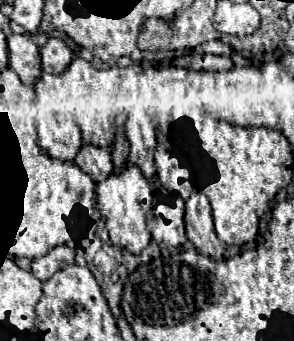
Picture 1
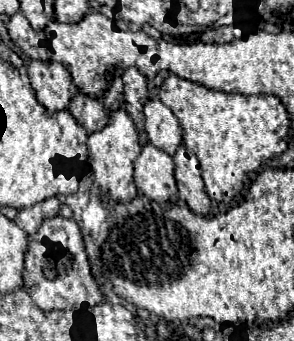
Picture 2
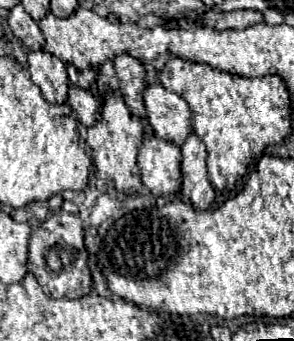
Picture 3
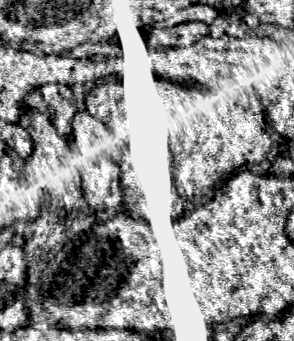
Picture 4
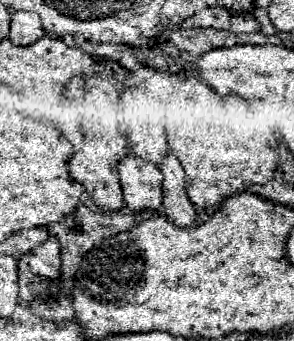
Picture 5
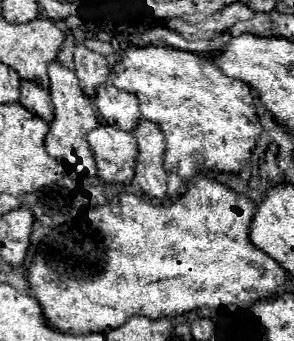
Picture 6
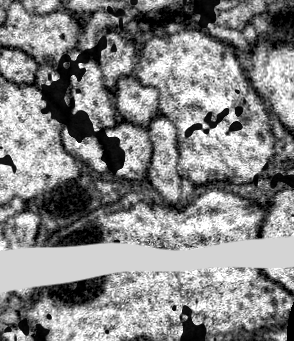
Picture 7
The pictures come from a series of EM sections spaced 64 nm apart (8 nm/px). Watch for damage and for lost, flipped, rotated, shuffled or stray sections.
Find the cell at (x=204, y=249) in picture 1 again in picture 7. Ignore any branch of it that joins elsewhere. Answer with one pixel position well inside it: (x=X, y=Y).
(x=163, y=166)

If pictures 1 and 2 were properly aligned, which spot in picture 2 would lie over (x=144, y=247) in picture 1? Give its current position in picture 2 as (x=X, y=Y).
(x=134, y=203)

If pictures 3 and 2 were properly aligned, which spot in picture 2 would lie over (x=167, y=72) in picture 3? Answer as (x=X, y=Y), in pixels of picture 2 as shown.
(x=164, y=85)

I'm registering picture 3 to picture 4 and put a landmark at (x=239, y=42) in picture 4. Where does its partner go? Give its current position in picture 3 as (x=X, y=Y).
(x=293, y=33)

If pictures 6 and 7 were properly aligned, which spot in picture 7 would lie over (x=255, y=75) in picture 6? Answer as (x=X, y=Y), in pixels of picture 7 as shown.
(x=271, y=86)

